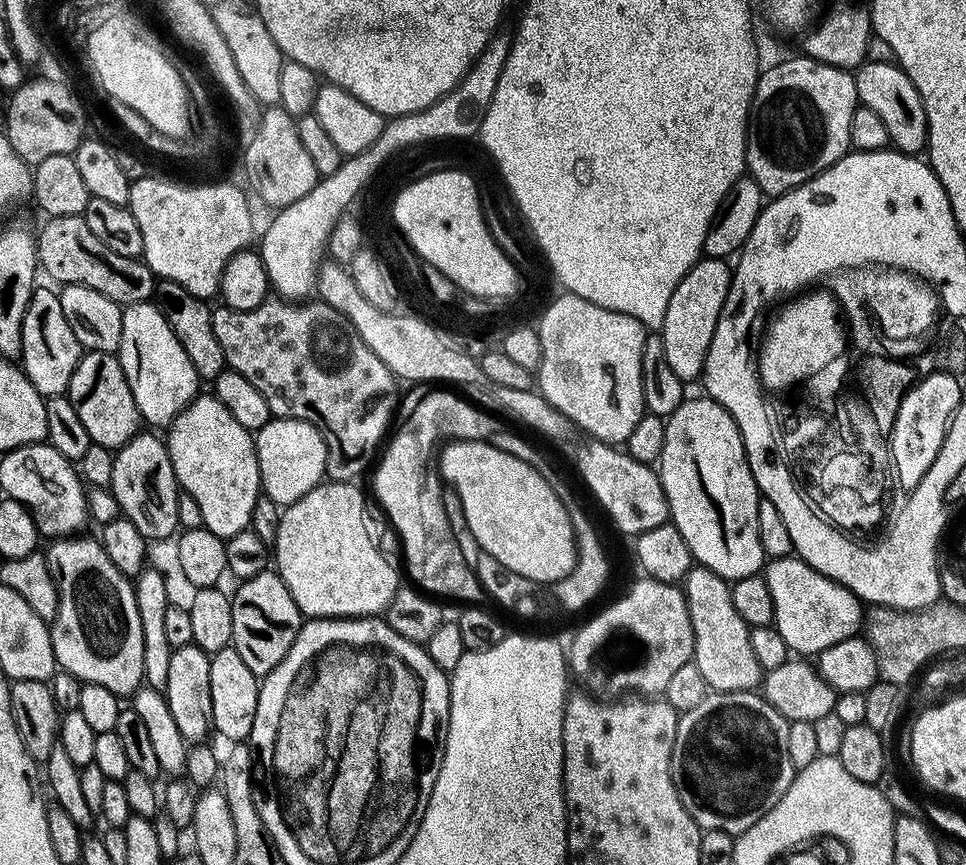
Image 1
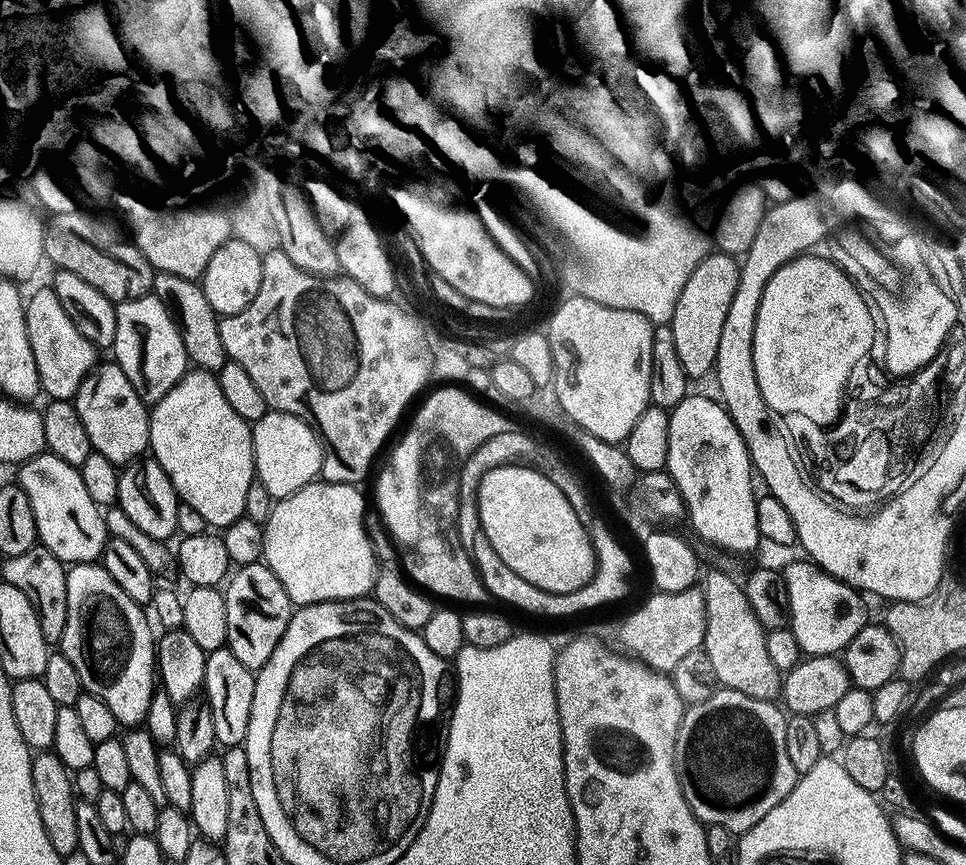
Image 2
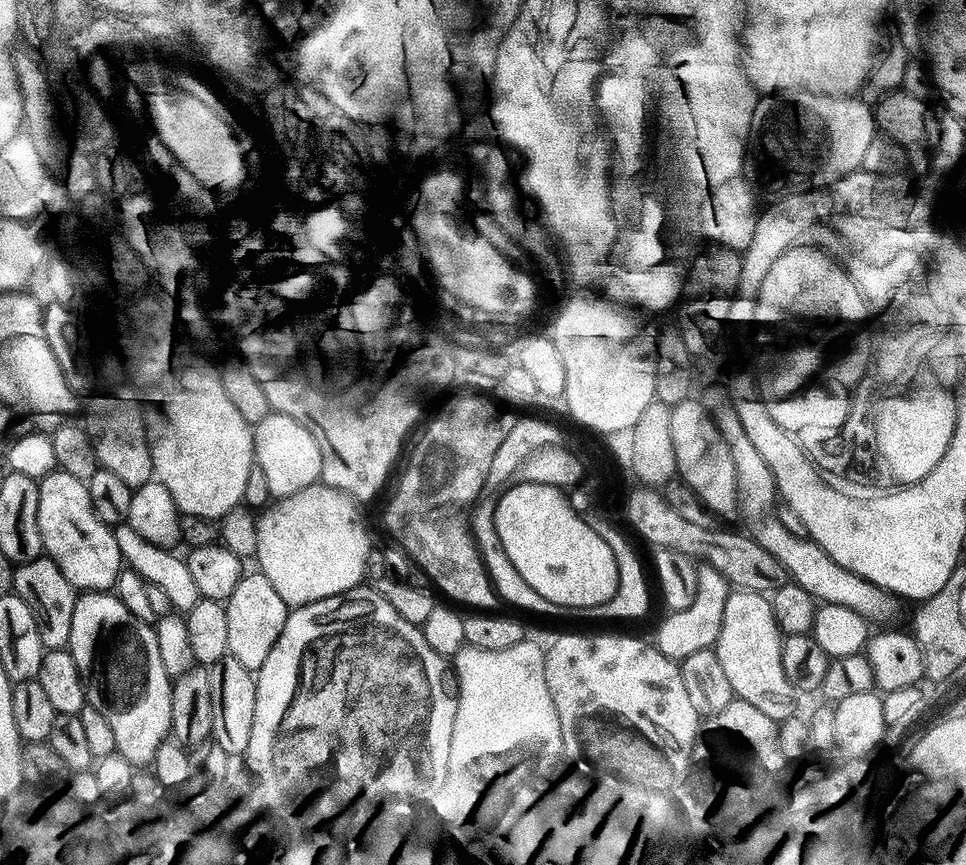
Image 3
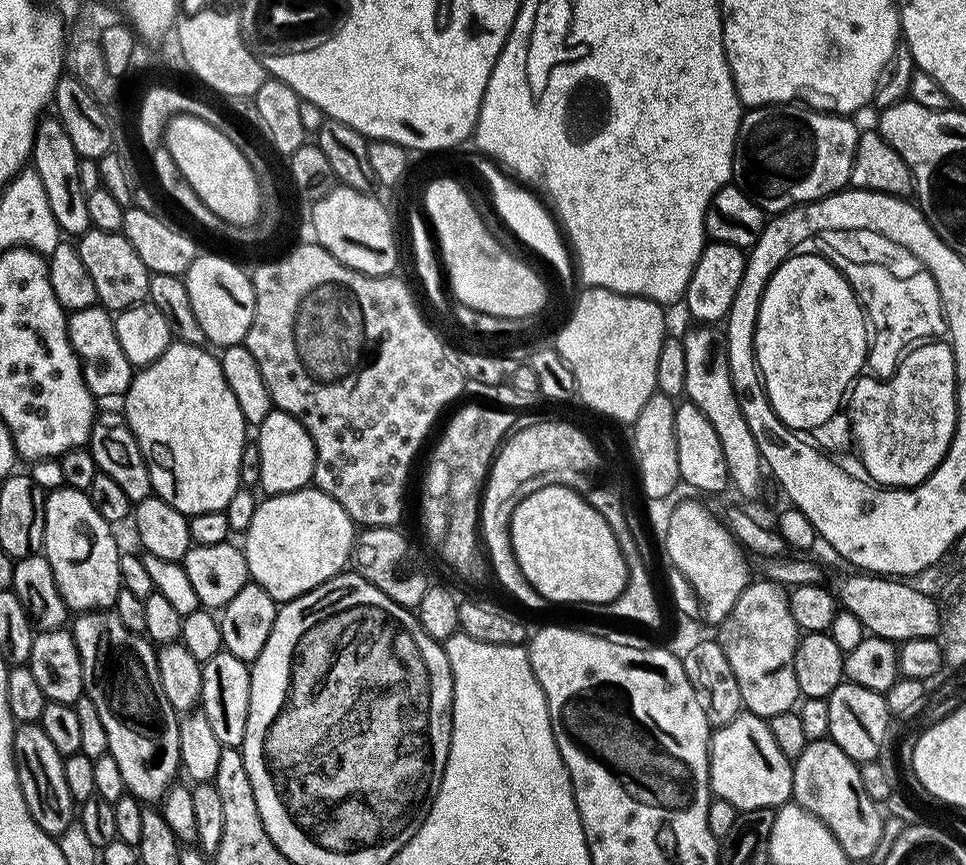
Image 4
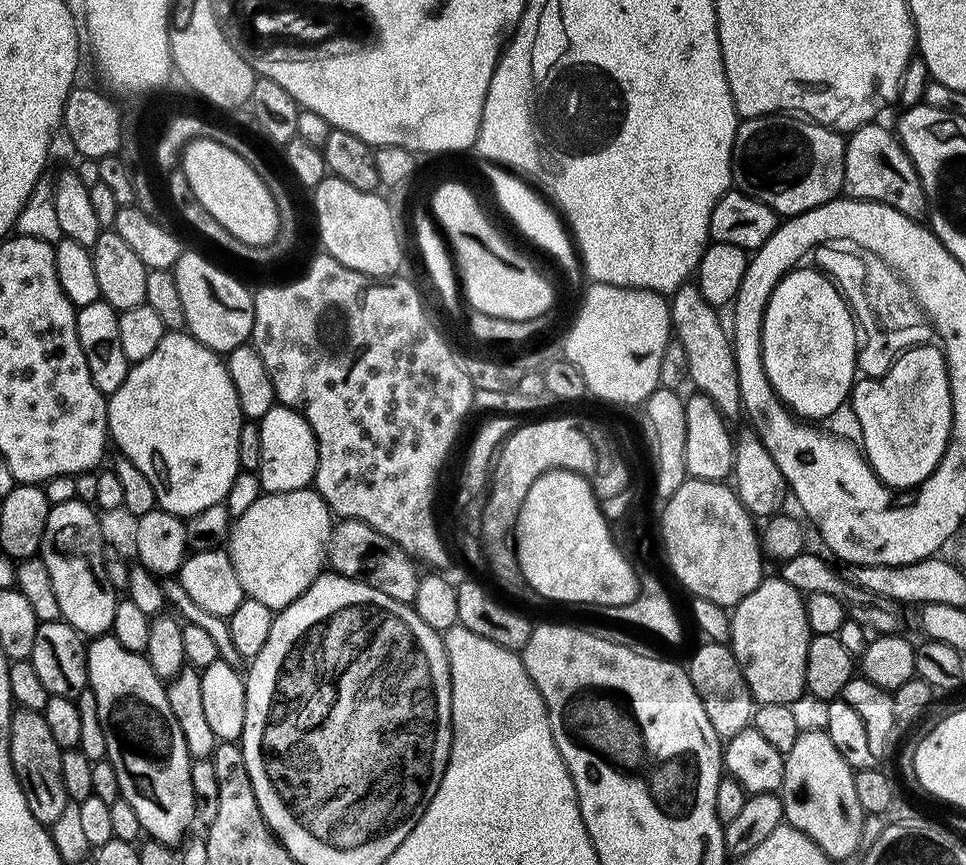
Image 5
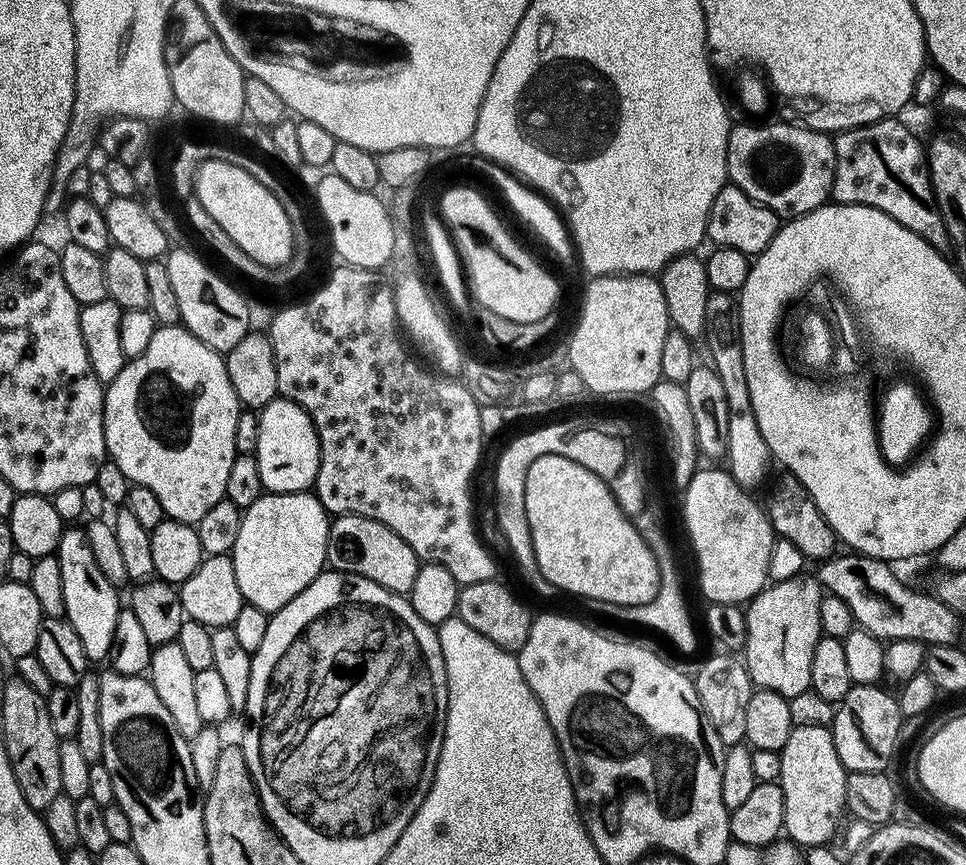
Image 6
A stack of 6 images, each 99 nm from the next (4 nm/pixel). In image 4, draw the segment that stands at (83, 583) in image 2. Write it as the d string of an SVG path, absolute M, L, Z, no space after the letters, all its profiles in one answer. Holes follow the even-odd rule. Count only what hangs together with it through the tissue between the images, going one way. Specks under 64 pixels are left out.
M115 610L82 612L71 621L70 631L81 656L84 693L98 709L102 727L106 730L108 755L118 762L125 789L141 802L160 802L167 795L181 771L180 751L178 750L178 730L181 717L166 702L166 693L158 678L157 649L147 635L131 632L122 624Z

